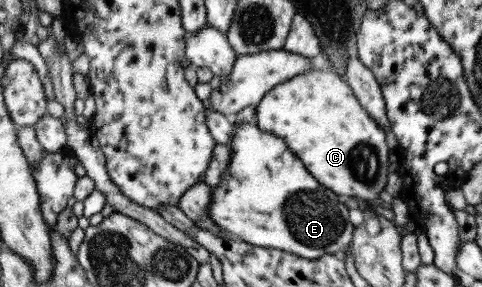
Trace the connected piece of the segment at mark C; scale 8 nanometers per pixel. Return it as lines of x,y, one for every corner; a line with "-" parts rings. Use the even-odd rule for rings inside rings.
326,69
304,71
270,89
254,106
255,125
264,132
274,133
282,138
285,147
301,160
305,169
323,187
332,190
335,195
345,195
361,200
377,199
387,183
387,167
393,158
385,145
384,131
367,110
359,105
351,88
343,78

